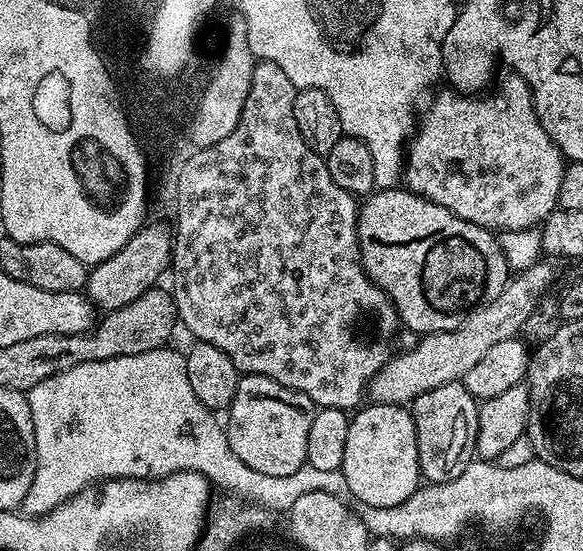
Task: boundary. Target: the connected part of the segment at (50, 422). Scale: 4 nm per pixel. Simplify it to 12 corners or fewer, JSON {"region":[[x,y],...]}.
{"region":[[181,350],[30,390],[49,515],[110,479],[199,471],[270,513],[351,498],[341,471],[248,469]]}

